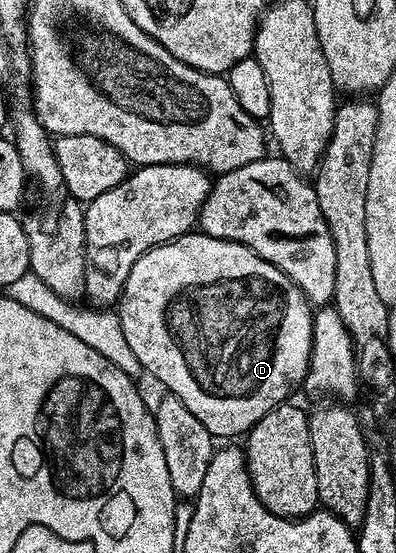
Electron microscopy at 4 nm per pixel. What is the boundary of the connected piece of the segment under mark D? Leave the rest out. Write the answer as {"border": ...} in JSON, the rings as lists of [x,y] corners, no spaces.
{"border":[[[200,230],[187,232],[183,236],[177,236],[174,240],[159,245],[158,248],[147,250],[147,254],[143,254],[143,258],[139,258],[135,266],[131,266],[131,274],[127,274],[127,282],[121,291],[119,315],[123,322],[123,334],[127,334],[127,342],[135,358],[139,358],[142,369],[146,373],[150,372],[172,396],[179,398],[179,402],[183,402],[183,406],[187,406],[187,410],[191,410],[191,414],[195,414],[195,418],[199,418],[199,422],[207,426],[207,430],[214,438],[244,437],[249,429],[255,426],[255,422],[263,418],[263,414],[267,414],[275,406],[286,403],[292,397],[289,395],[297,387],[300,389],[304,385],[305,375],[309,373],[315,312],[301,295],[301,289],[291,282],[291,278],[287,278],[287,274],[283,274],[283,270],[259,258],[247,246],[239,242],[211,238]]]}

